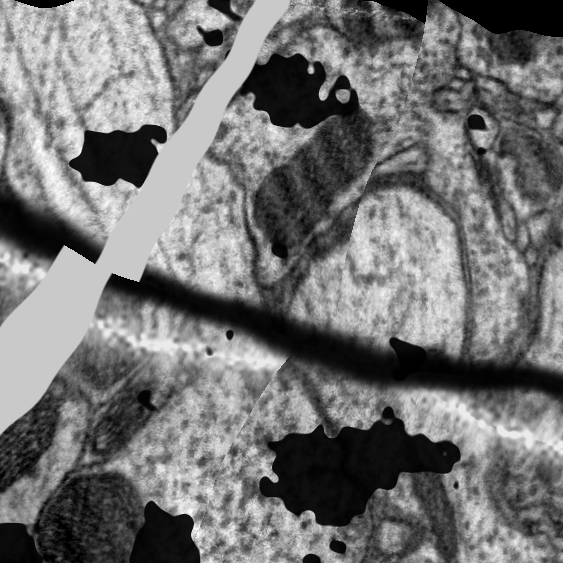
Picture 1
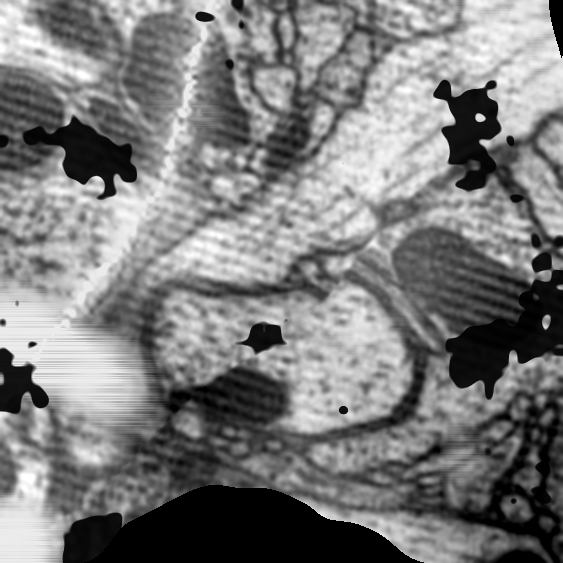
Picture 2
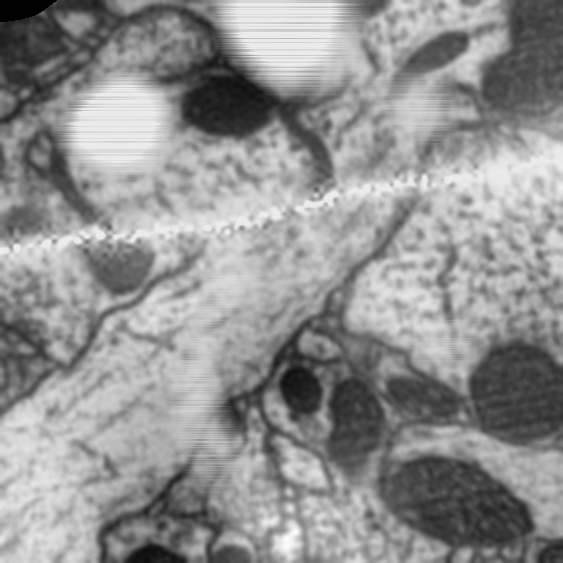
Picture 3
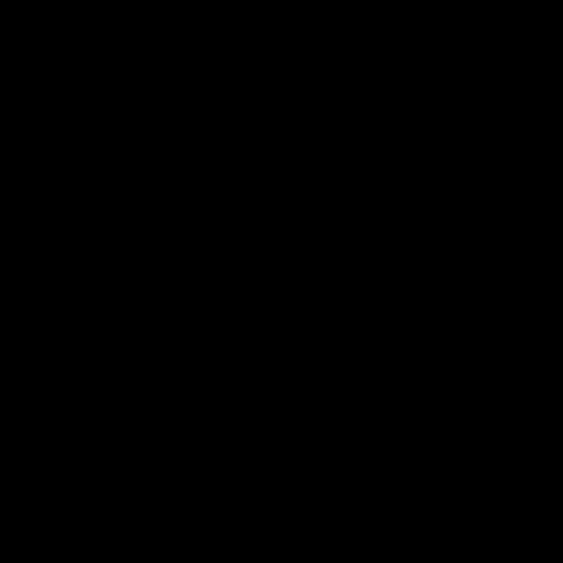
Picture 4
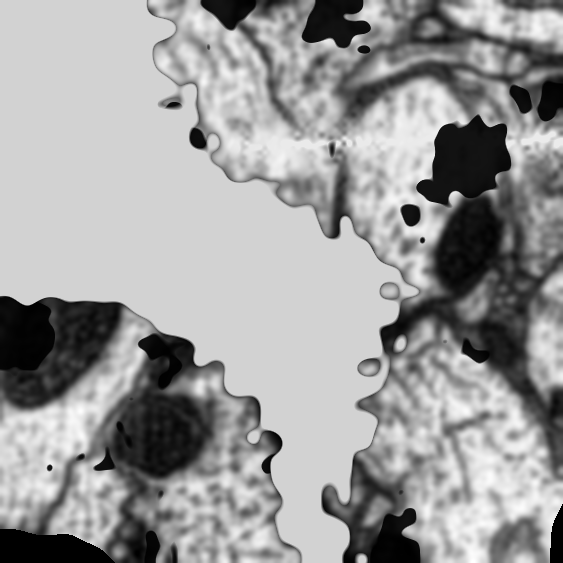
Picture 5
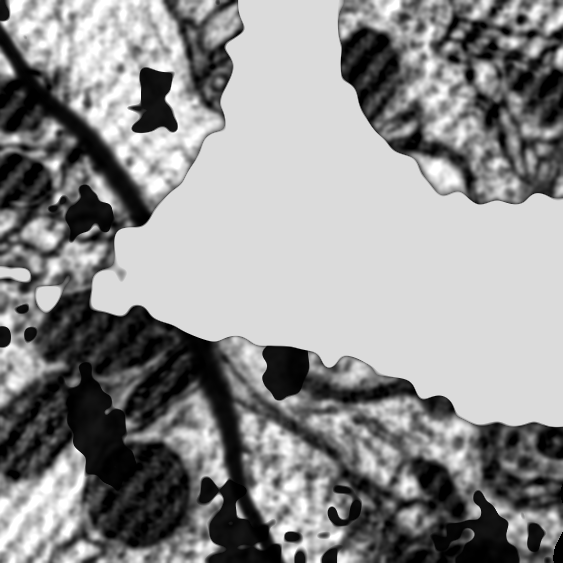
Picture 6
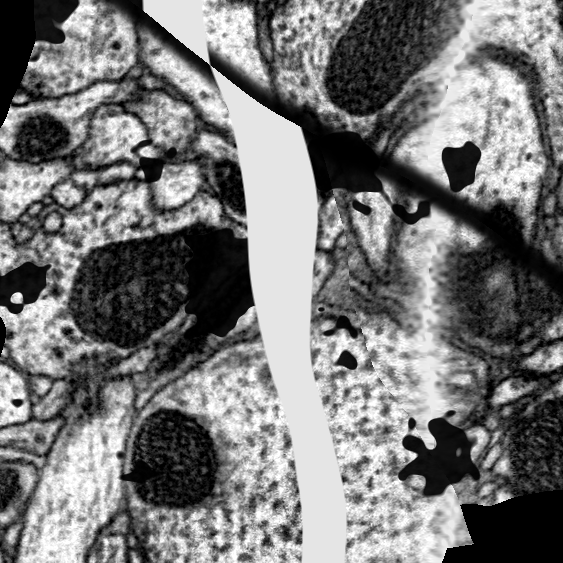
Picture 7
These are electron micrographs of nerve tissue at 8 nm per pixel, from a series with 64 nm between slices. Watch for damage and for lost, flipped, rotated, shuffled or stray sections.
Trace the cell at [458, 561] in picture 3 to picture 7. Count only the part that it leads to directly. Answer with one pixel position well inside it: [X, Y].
[40, 385]

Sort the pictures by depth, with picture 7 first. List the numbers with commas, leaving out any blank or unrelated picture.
7, 2, 6, 1, 3, 5

